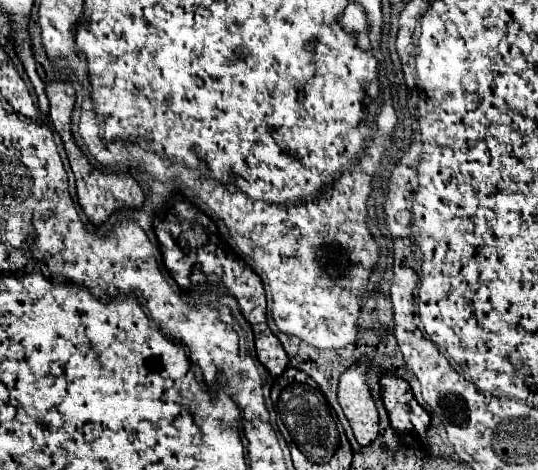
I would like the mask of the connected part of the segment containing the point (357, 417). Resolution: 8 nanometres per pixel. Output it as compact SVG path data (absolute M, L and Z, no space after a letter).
M360 360L340 376L338 384L338 402L360 446L368 446L378 436L378 410L368 386L368 370L368 362Z

